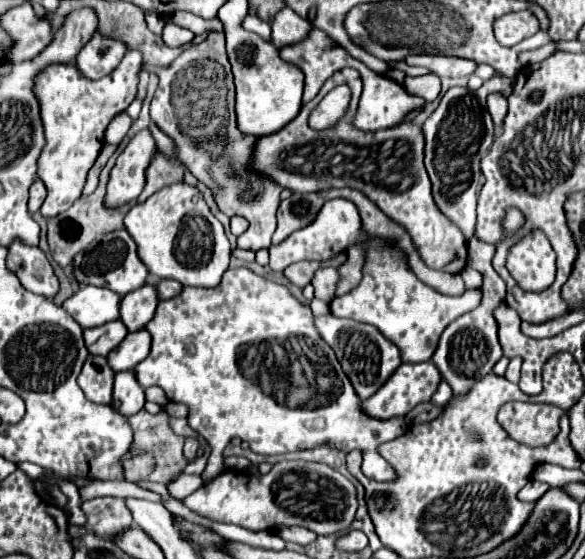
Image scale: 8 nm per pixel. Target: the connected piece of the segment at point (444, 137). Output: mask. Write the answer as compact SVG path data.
M495 76L487 80L479 90L469 88L449 88L435 112L423 124L425 132L425 166L433 184L433 200L437 208L463 232L465 242L471 240L475 230L475 204L477 186L481 178L479 162L489 152L493 144L493 120L487 112L487 94L501 92L509 96L513 90L513 80L505 76Z

